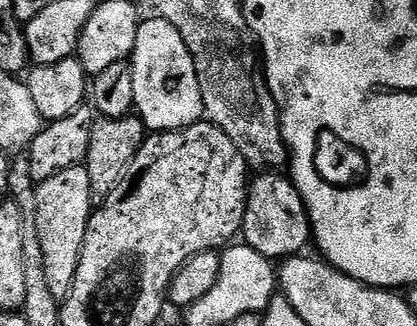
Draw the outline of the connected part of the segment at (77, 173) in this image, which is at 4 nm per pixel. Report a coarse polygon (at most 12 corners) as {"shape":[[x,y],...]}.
{"shape":[[85,165],[36,186],[36,228],[52,296],[76,280],[90,226]]}

